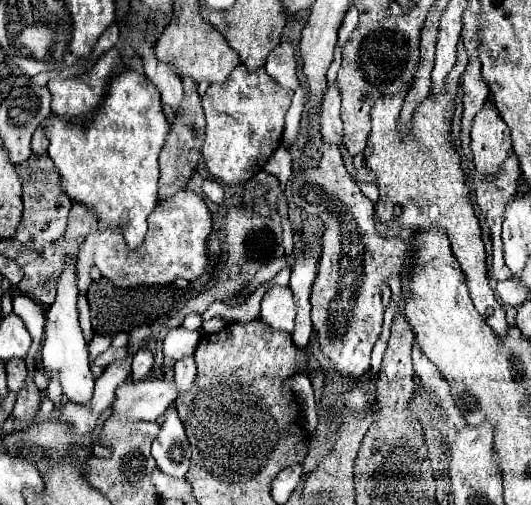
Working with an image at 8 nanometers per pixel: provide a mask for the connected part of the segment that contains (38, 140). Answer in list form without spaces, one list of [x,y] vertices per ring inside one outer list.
[[[50,117],[44,121],[44,125],[40,125],[40,127],[34,131],[34,137],[32,137],[32,151],[34,151],[36,155],[44,155],[46,149],[48,149],[48,139],[46,139],[46,133],[44,133],[48,121],[50,121]]]

